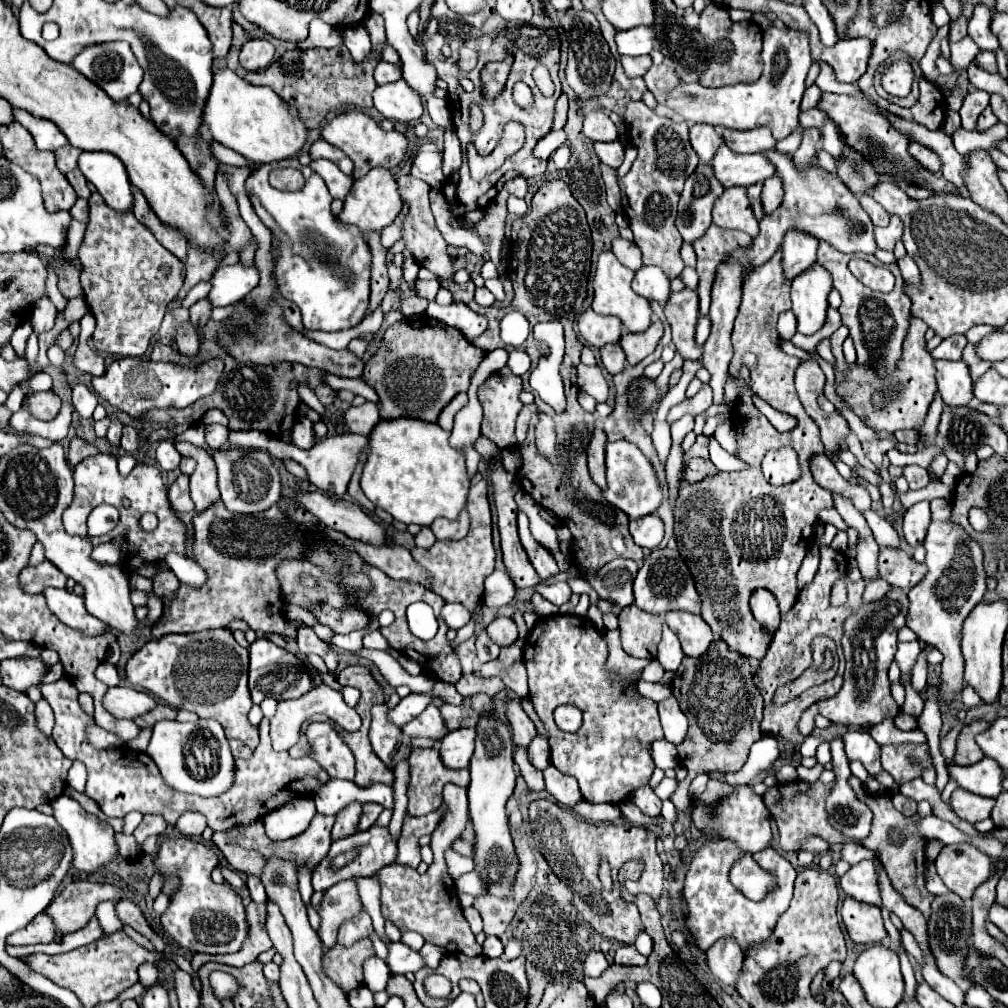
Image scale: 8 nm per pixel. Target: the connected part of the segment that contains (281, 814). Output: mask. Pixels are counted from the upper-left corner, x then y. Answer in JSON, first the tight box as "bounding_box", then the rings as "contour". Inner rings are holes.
{"bounding_box":[264,798,316,842],"contour":[[[300,798],[300,802],[284,806],[284,810],[276,810],[276,814],[268,814],[268,818],[264,818],[266,836],[274,842],[294,838],[310,826],[314,816],[316,816],[314,800]]]}

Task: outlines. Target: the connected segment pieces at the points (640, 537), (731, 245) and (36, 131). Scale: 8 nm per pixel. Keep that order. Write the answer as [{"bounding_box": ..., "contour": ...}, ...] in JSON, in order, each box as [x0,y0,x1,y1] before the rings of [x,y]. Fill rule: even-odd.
[{"bounding_box":[630,514,664,550],"contour":[[[648,514],[642,518],[630,520],[630,534],[640,548],[654,550],[660,546],[662,538],[664,538],[664,524],[658,516]]]},{"bounding_box":[694,226,752,314],"contour":[[[710,226],[710,230],[694,242],[694,250],[698,256],[696,272],[700,276],[698,296],[700,296],[700,314],[708,314],[710,306],[710,288],[714,282],[714,274],[718,264],[738,246],[748,246],[752,238],[738,230],[724,230],[720,226]]]},{"bounding_box":[12,108,68,152],"contour":[[[12,108],[12,114],[14,114],[14,120],[18,120],[32,134],[38,150],[52,150],[54,152],[54,150],[68,144],[66,136],[48,120],[36,118],[36,116],[32,116],[24,110],[18,110],[18,108]]]}]

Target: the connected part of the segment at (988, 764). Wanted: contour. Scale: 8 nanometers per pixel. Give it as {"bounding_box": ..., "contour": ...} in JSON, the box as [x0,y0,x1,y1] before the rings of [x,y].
{"bounding_box":[948,758,1002,798],"contour":[[[982,758],[972,766],[948,766],[948,774],[958,782],[958,788],[964,788],[978,796],[996,798],[1002,792],[1002,770],[990,758]]]}

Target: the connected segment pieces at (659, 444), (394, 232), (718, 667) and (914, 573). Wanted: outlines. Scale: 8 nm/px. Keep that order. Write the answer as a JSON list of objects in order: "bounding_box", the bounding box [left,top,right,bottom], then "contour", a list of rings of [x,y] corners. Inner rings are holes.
[{"bounding_box":[652,420,670,464],"contour":[[[654,420],[654,432],[652,432],[652,440],[654,440],[654,446],[658,450],[658,456],[660,456],[660,462],[664,464],[666,458],[668,458],[668,452],[670,452],[670,432],[666,428],[666,420]]]},{"bounding_box":[382,216,402,250],"contour":[[[398,216],[390,226],[386,226],[384,230],[382,230],[382,246],[388,250],[396,240],[400,240],[400,218],[402,216]]]},{"bounding_box":[670,638,764,812],"contour":[[[722,638],[714,640],[704,656],[686,656],[682,660],[672,680],[672,692],[678,698],[690,726],[686,738],[676,746],[680,764],[688,770],[688,776],[678,782],[678,788],[670,800],[678,812],[690,812],[692,798],[688,790],[698,774],[708,774],[714,770],[736,772],[746,764],[750,746],[762,738],[760,722],[764,700],[754,684],[750,660],[736,650],[730,650]]]},{"bounding_box":[878,548,926,590],"contour":[[[880,548],[878,556],[878,572],[880,578],[884,578],[890,586],[898,586],[904,590],[910,590],[920,582],[926,574],[926,566],[918,564],[914,558],[910,558],[900,548]]]}]

